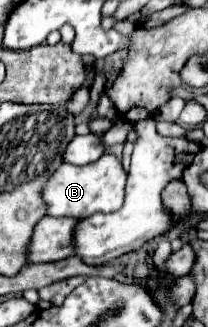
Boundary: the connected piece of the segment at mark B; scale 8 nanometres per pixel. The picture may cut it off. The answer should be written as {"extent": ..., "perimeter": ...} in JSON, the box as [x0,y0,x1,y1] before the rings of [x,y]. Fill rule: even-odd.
{"extent":[42,153,126,219],"perimeter":[[[104,153],[98,161],[88,165],[60,165],[54,175],[44,185],[42,197],[48,205],[48,215],[52,217],[76,217],[86,219],[94,213],[112,213],[118,211],[124,203],[124,189],[126,189],[126,169],[116,155]]]}

